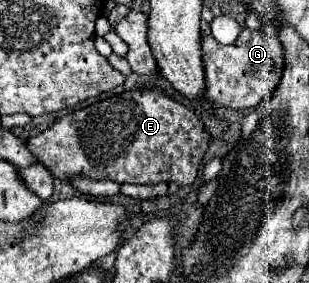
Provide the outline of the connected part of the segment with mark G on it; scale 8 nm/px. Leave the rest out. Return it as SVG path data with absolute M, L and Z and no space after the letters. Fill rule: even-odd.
M243 29L235 39L235 43L231 45L221 45L219 41L213 39L213 35L203 35L201 55L203 55L205 87L207 87L203 91L203 99L209 101L213 107L245 109L259 105L279 83L283 71L283 49L277 43L277 37L267 29L257 29L257 31Z

